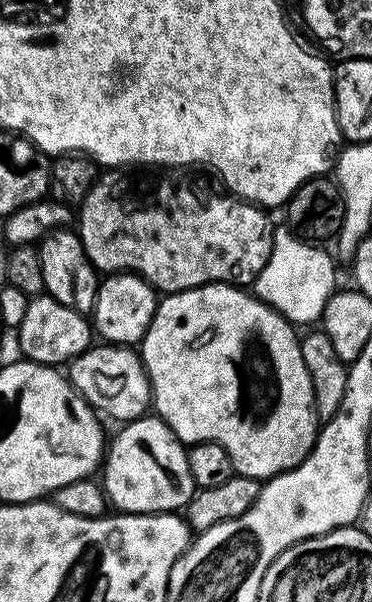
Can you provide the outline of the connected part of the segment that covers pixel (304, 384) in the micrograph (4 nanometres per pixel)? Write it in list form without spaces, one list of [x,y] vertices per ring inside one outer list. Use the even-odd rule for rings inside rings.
[[[208,282],[207,285],[197,286],[194,290],[180,290],[178,294],[165,294],[157,303],[157,310],[150,322],[149,330],[140,340],[139,353],[141,362],[145,365],[145,375],[149,377],[152,409],[156,417],[162,418],[168,424],[171,432],[181,443],[219,444],[225,449],[227,456],[231,456],[233,469],[240,477],[268,480],[297,469],[298,464],[313,452],[313,447],[319,441],[319,415],[317,407],[313,405],[313,377],[309,374],[307,364],[303,360],[298,331],[278,310],[270,308],[256,294],[248,289],[236,290],[235,287],[236,285],[228,282]]]

